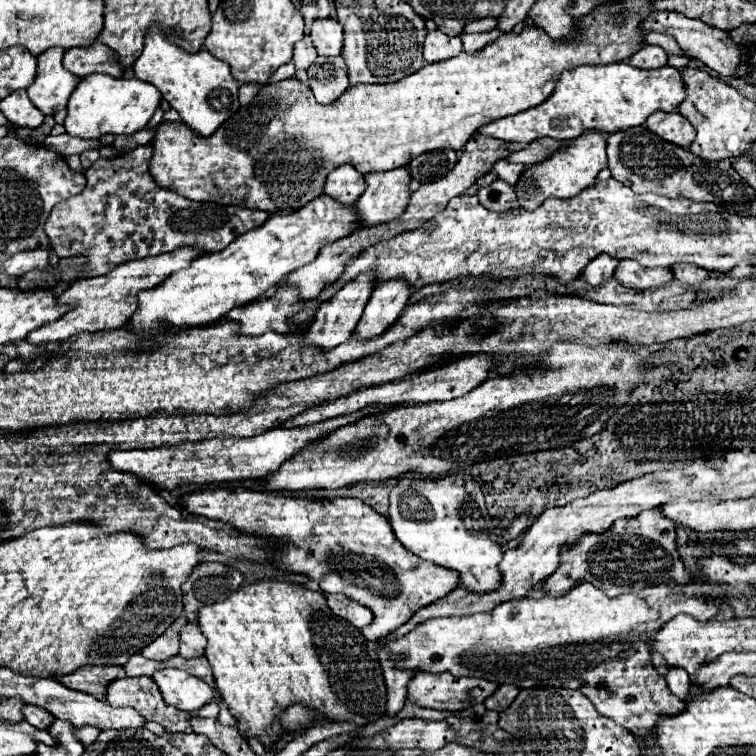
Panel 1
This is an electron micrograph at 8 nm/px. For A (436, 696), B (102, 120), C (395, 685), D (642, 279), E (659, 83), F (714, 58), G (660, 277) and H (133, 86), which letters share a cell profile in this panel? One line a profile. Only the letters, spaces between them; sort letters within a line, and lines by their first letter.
A
B H
C
D G
E
F

